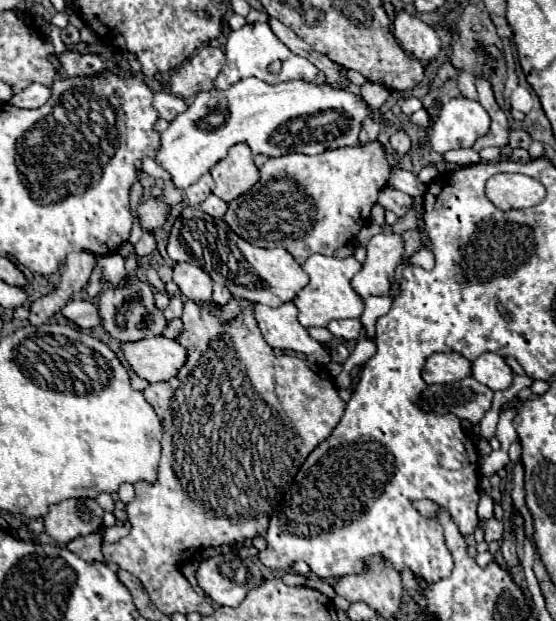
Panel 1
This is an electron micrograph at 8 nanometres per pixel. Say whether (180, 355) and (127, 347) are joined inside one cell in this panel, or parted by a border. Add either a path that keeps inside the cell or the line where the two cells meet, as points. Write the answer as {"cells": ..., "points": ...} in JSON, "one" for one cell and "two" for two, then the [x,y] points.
{"cells":"one","points":[[177,359]]}

